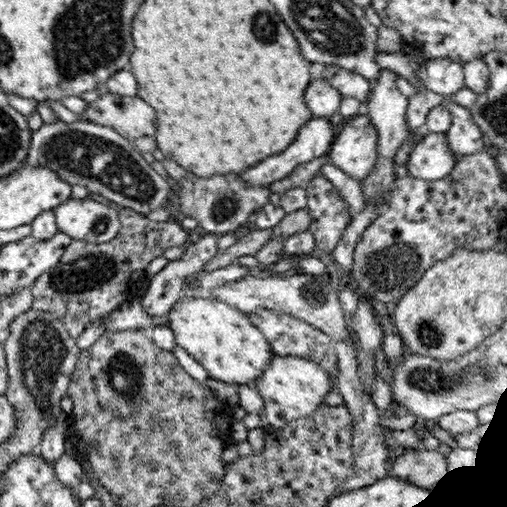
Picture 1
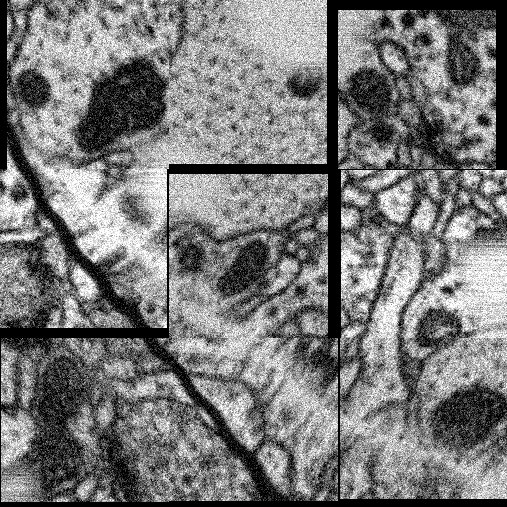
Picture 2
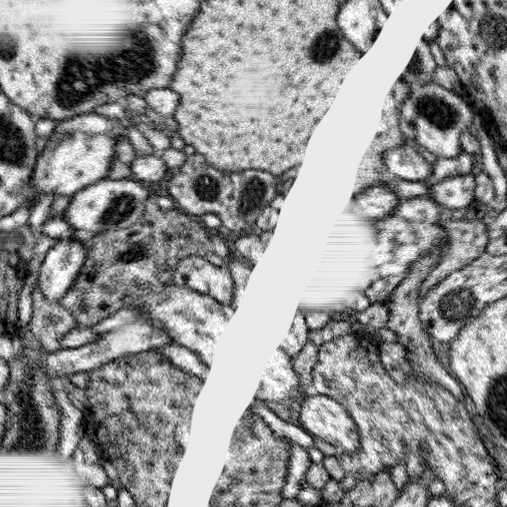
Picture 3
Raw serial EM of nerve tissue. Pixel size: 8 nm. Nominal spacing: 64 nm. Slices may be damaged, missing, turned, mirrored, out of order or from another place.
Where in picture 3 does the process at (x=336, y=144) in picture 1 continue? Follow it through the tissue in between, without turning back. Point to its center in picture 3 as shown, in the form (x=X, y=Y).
(x=456, y=193)

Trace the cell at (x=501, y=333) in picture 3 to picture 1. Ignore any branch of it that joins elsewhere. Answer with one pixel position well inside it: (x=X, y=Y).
(x=463, y=299)

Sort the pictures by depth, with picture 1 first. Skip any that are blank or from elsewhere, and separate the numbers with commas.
1, 2, 3

